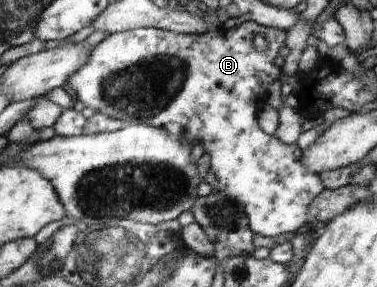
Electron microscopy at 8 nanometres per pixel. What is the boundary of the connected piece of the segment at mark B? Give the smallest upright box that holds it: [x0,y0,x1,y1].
[63,21,324,238]

